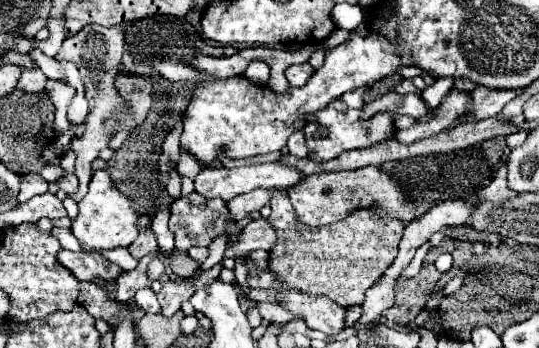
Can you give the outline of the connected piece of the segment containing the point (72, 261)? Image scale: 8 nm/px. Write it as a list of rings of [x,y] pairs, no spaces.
[[[60,249],[58,261],[78,281],[92,281],[96,277],[112,281],[122,273],[122,269],[118,265],[110,263],[100,253],[94,253],[94,251],[78,251],[78,253],[74,253],[74,251],[68,251],[68,249]]]

